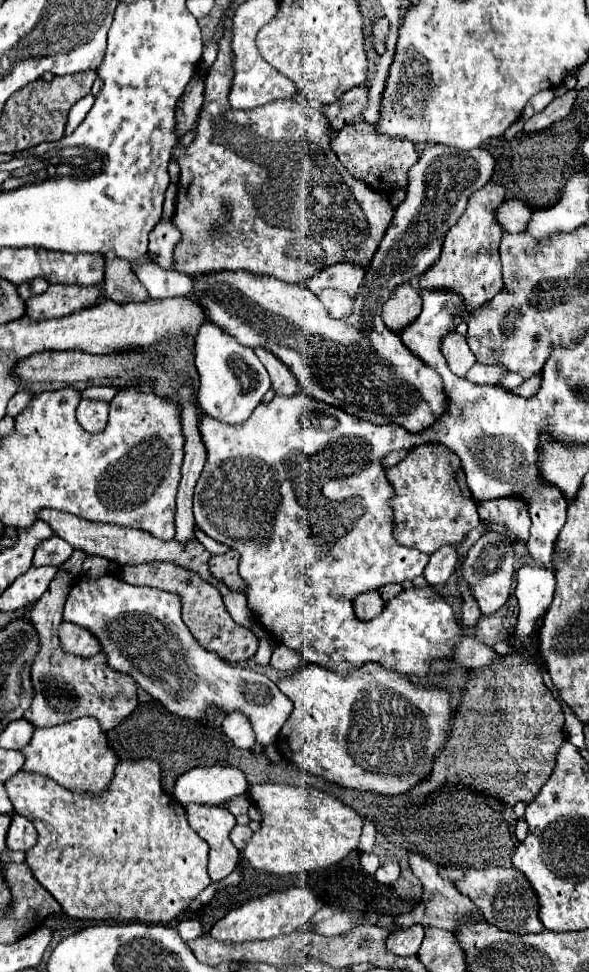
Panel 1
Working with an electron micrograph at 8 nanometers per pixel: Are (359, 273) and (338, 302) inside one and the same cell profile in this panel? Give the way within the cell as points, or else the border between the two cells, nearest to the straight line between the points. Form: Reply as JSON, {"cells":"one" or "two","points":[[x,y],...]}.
{"cells":"two","points":[[317,295],[323,291],[323,288],[332,288],[335,290],[346,292],[347,294],[354,296]]}

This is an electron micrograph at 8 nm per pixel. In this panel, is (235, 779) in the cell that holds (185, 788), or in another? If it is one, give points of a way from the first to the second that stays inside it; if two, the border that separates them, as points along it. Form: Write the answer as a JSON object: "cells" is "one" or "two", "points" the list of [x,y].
{"cells":"one","points":[[233,777]]}

